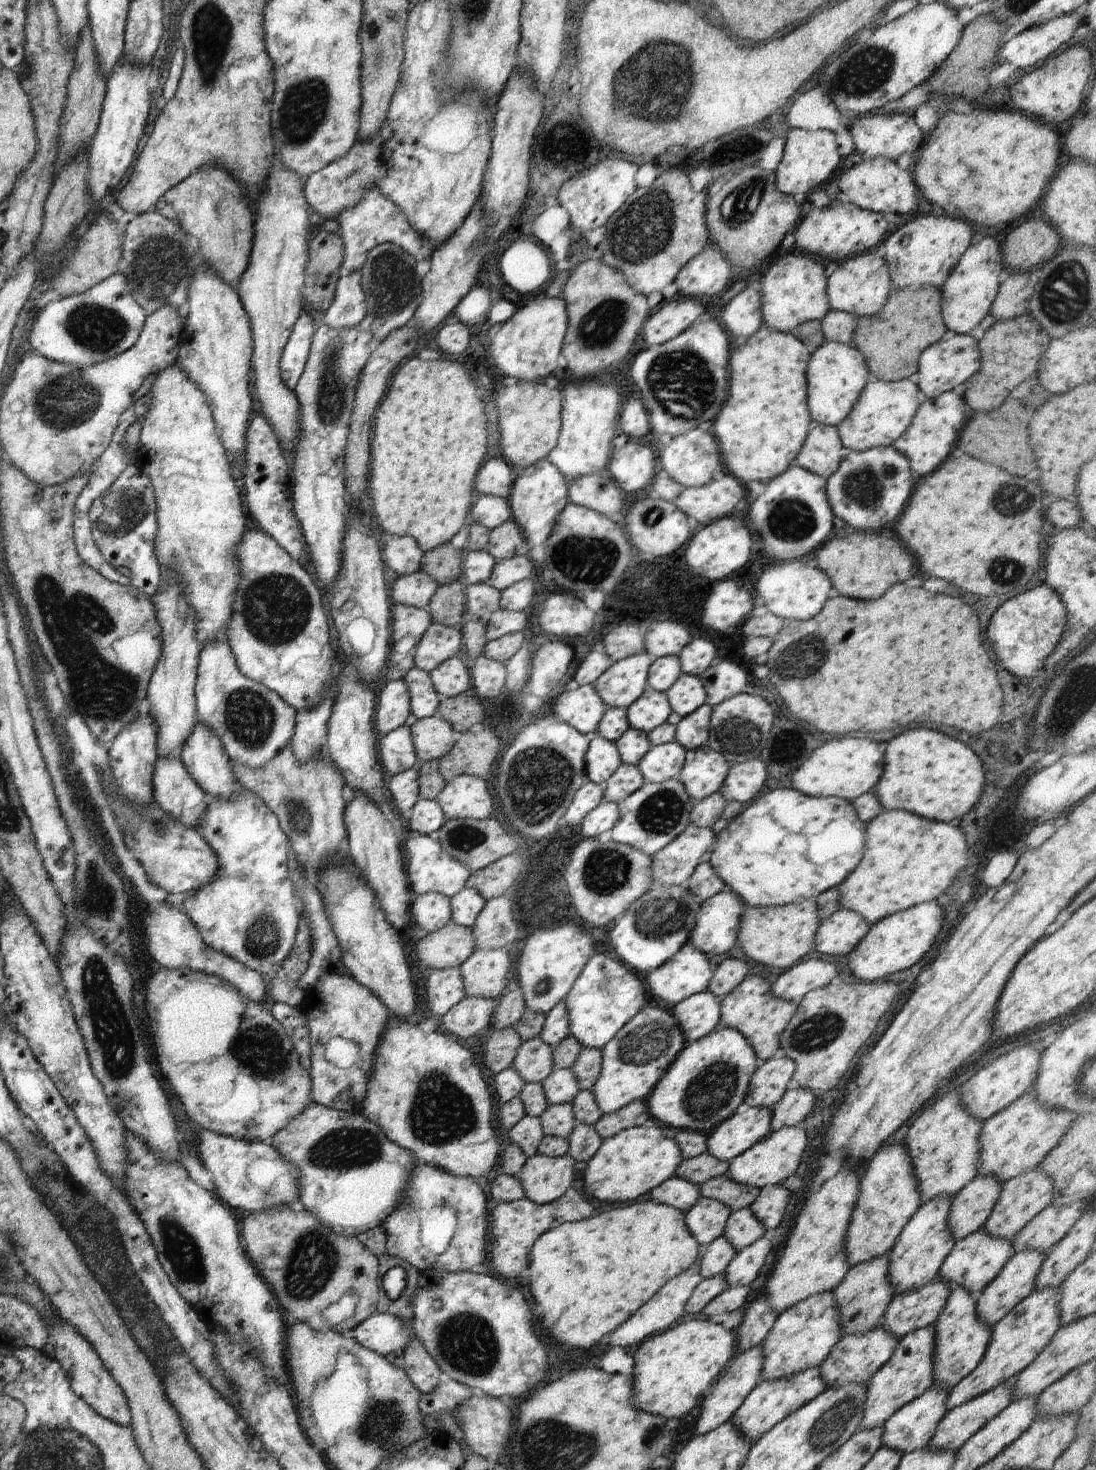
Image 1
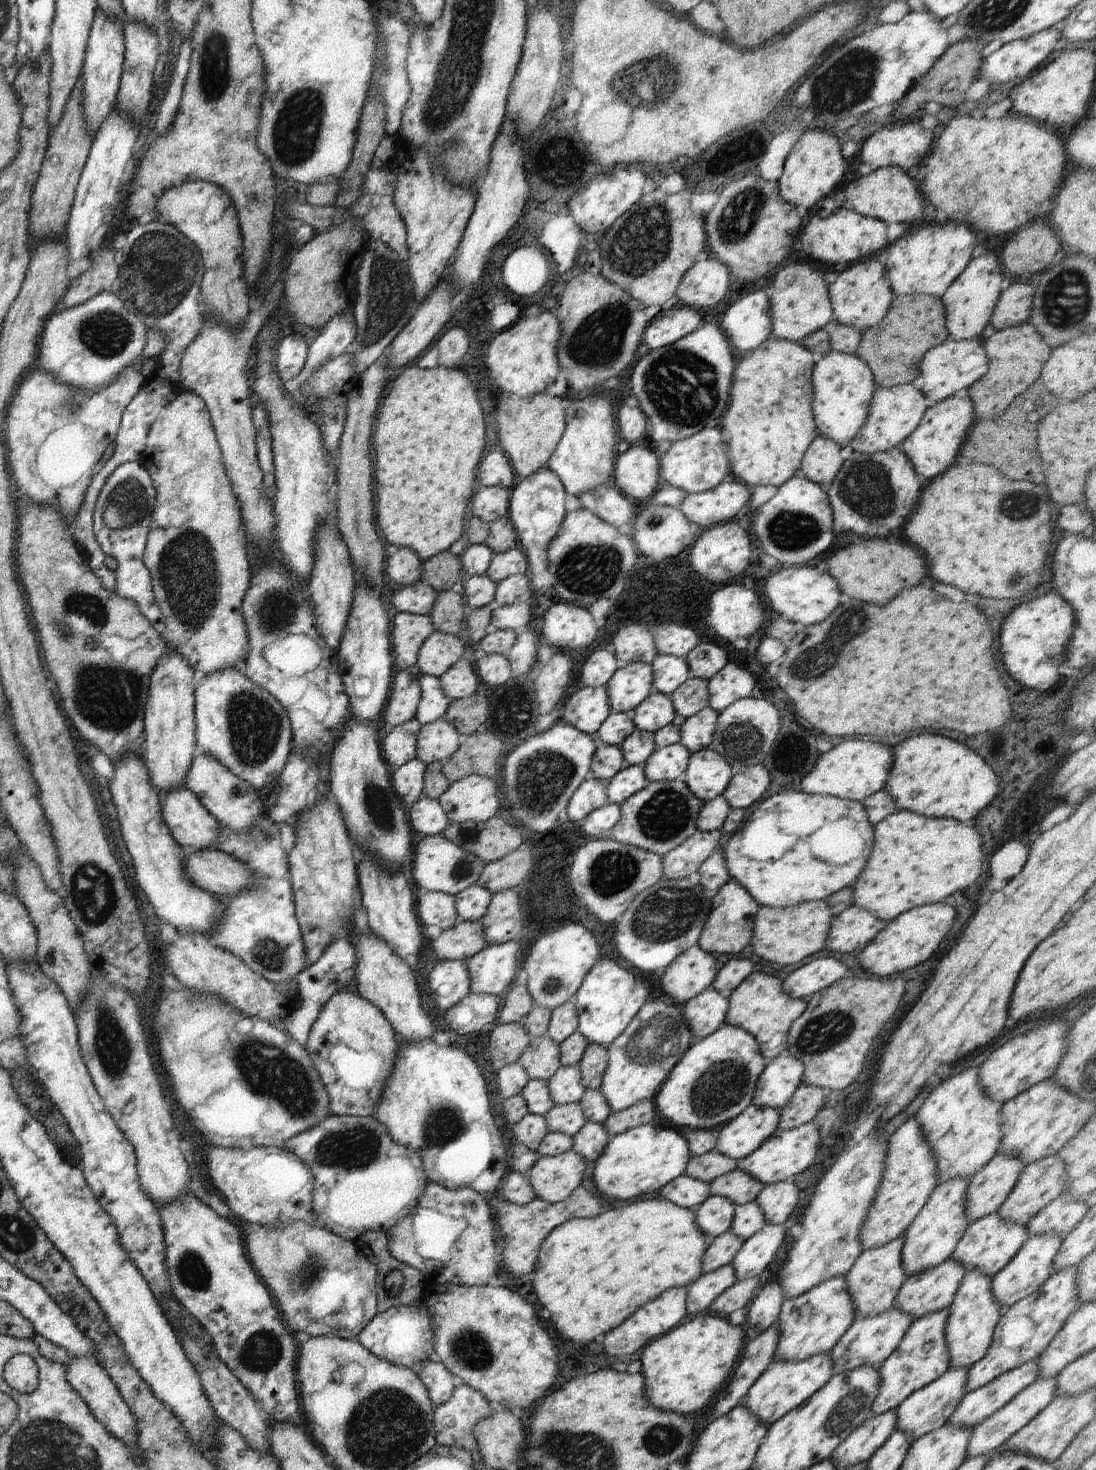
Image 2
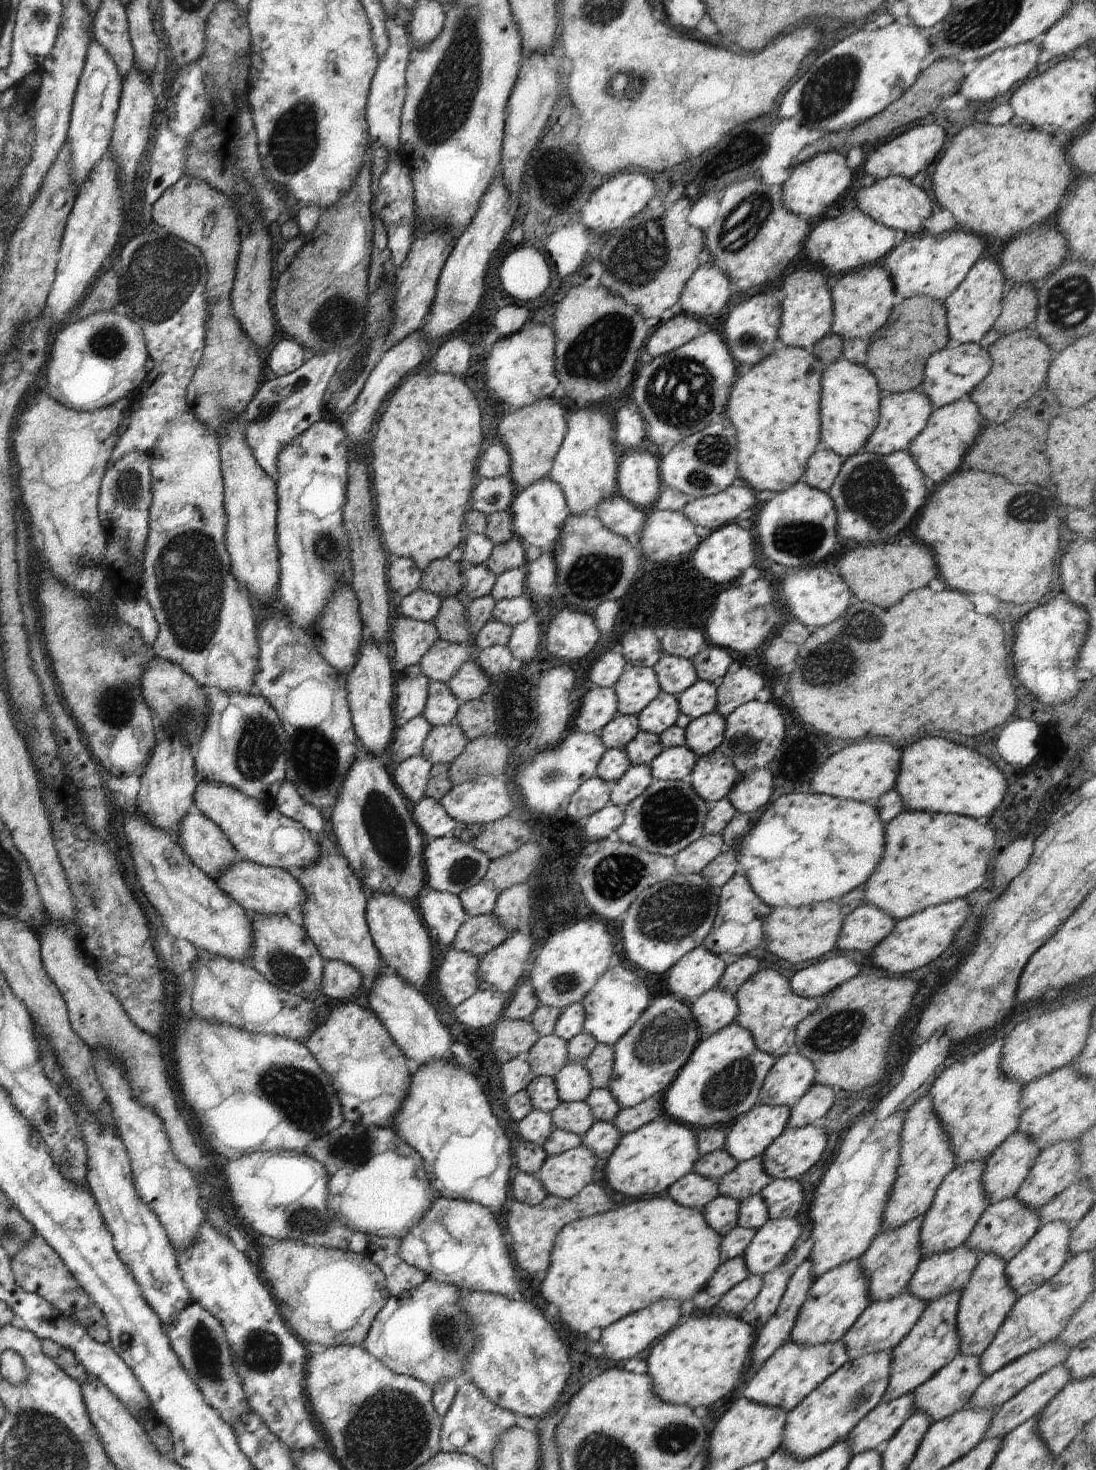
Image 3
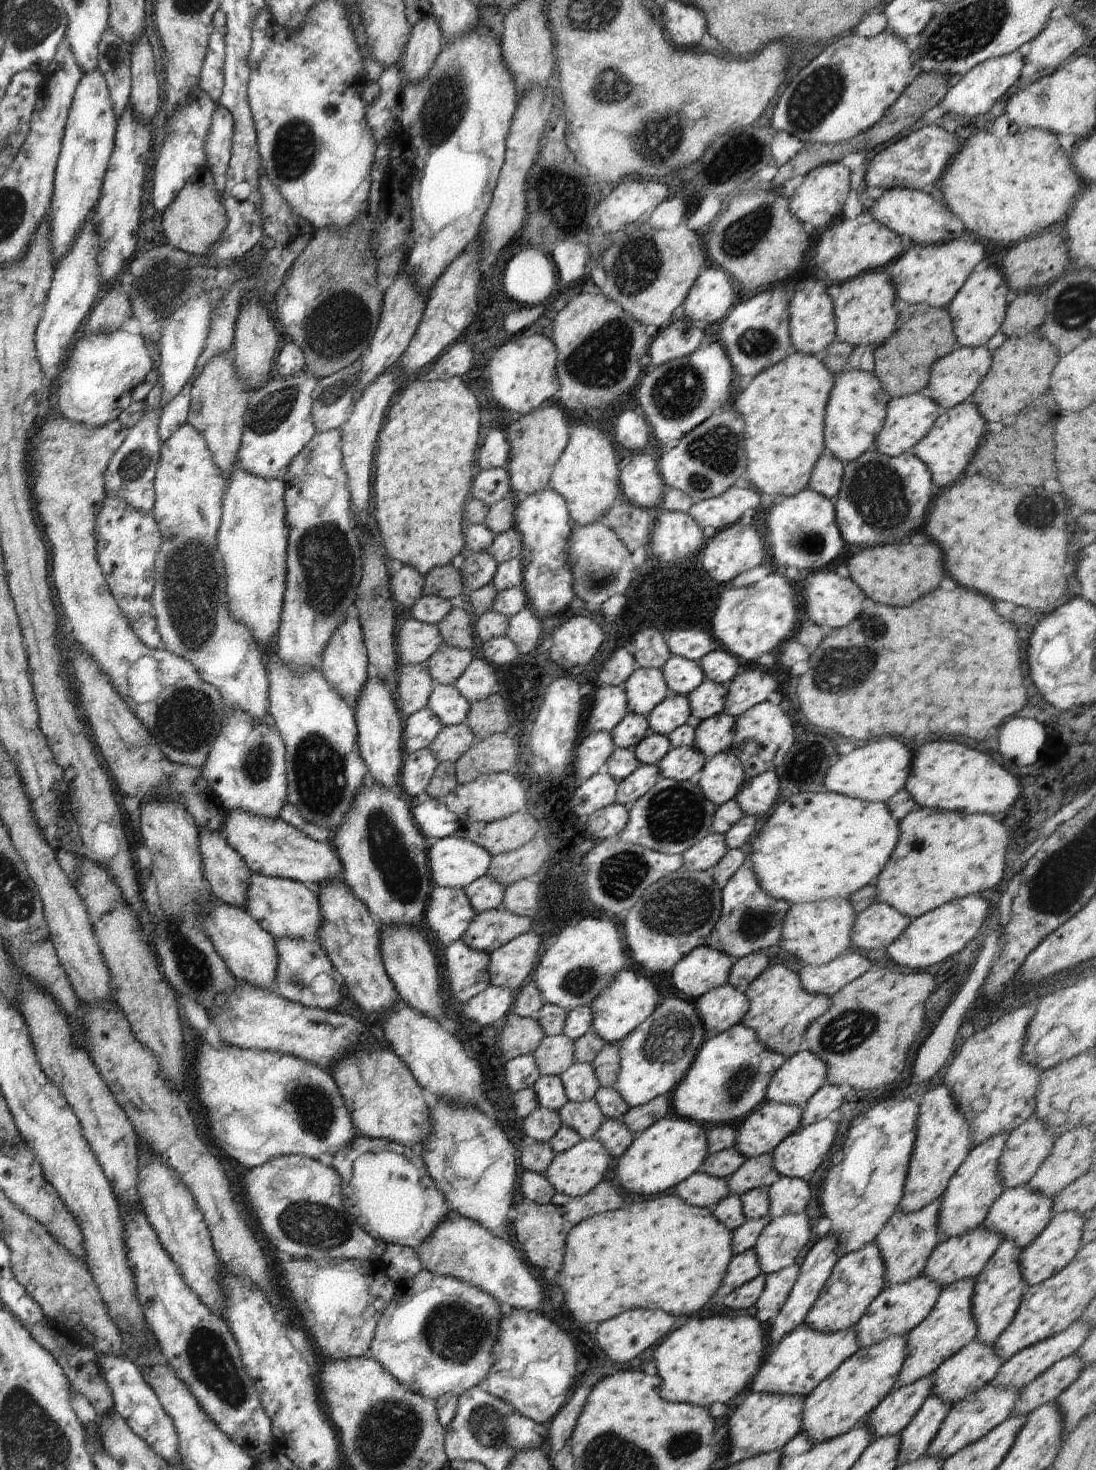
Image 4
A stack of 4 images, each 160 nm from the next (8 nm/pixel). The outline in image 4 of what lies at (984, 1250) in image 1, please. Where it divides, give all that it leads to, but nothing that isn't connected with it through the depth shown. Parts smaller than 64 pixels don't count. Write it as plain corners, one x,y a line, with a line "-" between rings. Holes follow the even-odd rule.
1028,1185
1004,1189
989,1208
982,1226
997,1232
1002,1240
1010,1239
1020,1248
1028,1246
1053,1220
1053,1198
1033,1191

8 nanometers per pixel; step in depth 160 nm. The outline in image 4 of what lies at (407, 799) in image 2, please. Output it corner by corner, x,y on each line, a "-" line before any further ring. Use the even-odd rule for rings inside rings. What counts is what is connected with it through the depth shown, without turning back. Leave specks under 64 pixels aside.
429,748
404,754
399,774
401,790
408,797
422,794
439,763

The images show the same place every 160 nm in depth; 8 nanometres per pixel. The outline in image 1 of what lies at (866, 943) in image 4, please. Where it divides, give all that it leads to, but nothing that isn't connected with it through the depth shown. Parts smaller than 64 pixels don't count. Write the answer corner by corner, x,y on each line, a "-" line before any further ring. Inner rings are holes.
840,908
819,924
813,950
820,954
847,955
867,935
871,926
857,912

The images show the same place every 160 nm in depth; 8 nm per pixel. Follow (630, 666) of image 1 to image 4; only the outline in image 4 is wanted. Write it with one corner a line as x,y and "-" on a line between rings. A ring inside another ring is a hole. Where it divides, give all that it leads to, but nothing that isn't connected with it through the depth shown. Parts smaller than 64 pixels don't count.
636,669
620,687
622,687
626,693
630,712
645,716
670,693
664,680
662,669

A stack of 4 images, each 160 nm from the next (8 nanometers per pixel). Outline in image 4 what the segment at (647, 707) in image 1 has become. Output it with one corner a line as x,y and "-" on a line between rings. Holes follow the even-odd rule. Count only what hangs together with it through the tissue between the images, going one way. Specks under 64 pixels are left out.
668,693
647,715
648,734
667,735
685,724
691,715
687,696

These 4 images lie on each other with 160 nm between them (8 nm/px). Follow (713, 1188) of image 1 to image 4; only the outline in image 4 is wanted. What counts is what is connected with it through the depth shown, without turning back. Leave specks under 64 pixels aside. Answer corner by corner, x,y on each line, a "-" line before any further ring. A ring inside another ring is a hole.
766,1153
746,1159
726,1180
730,1192
740,1196
752,1189
767,1188
780,1177
773,1165
773,1153

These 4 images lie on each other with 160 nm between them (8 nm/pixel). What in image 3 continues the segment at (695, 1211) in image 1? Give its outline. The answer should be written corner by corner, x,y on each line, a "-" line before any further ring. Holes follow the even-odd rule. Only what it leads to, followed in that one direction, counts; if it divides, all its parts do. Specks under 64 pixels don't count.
719,1194
702,1207
702,1212
708,1226
723,1237
737,1226
739,1206
740,1203
735,1198

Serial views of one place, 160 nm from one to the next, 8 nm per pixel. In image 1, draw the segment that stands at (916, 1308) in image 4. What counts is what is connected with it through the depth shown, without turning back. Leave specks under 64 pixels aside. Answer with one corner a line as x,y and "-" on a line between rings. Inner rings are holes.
882,1326
855,1336
854,1334
844,1335
841,1340
832,1348
830,1356
820,1364
820,1376
827,1387
836,1389
848,1382
860,1382
860,1384
868,1384
872,1376
876,1375
894,1355
900,1338
888,1334
883,1330

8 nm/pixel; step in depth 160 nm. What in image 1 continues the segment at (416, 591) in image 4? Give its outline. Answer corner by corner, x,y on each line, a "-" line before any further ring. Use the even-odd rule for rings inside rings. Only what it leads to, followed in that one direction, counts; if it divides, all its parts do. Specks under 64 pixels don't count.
378,528
378,538
386,540
381,554
386,566
395,570
399,575
409,575
420,569
423,550
416,539
408,535
396,536

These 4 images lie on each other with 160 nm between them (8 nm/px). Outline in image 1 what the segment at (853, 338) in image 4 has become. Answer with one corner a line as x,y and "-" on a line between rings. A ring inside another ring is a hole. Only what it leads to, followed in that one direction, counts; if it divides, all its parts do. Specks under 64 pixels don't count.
876,250
848,257
838,264
838,268
827,278
827,295
832,309
849,312
854,317
878,314
886,304
888,295
896,287
888,274
885,260

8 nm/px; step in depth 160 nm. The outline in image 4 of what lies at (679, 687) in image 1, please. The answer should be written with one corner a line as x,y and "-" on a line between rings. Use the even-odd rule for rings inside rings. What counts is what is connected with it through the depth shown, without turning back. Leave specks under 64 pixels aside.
705,679
702,684
687,695
690,712
700,720
724,713
726,685

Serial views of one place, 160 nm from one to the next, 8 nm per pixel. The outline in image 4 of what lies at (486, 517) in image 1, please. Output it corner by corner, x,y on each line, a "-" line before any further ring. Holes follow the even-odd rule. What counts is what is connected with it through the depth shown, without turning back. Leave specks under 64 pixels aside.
506,468
481,469
473,478
470,498
482,501
491,507
512,494

